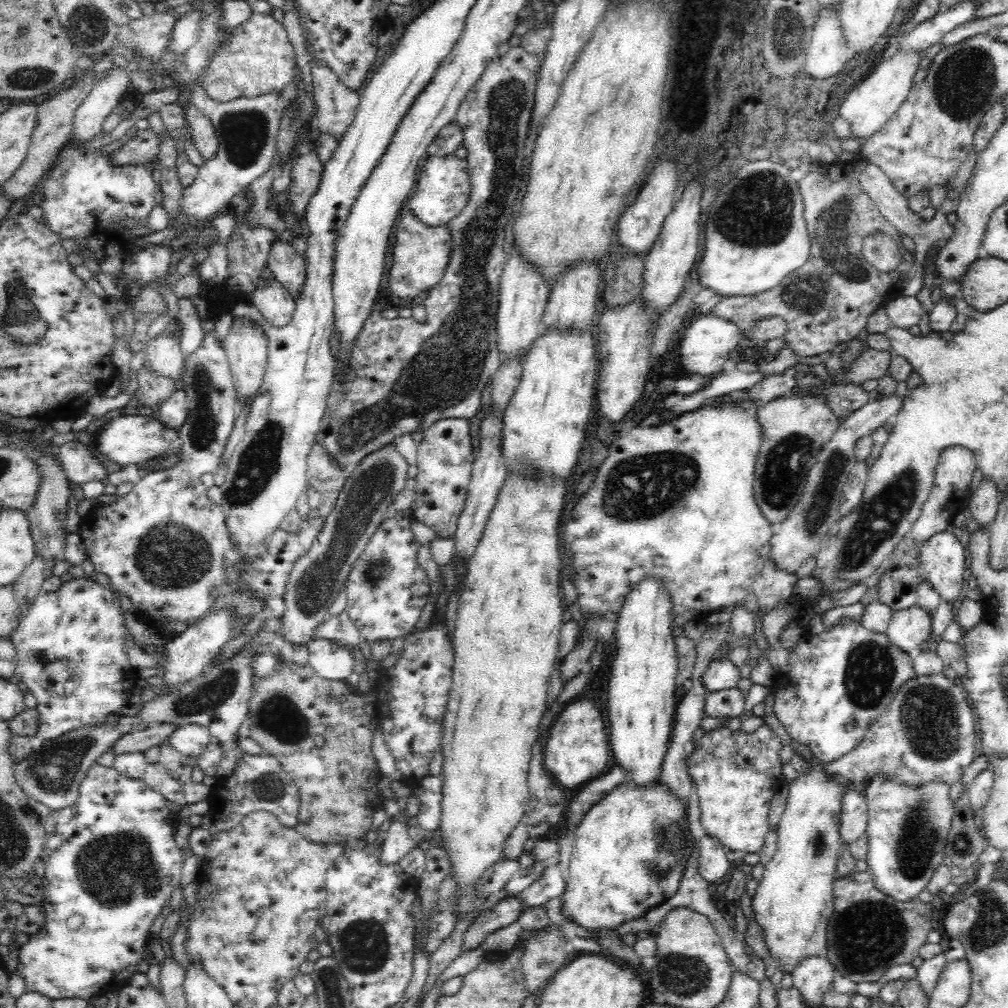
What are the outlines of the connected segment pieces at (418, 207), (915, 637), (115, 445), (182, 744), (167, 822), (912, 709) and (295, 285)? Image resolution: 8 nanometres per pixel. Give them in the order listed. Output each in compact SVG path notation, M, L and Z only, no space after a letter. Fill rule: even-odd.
M452 154L446 156L430 156L418 170L415 189L406 201L405 208L414 213L420 221L428 226L438 226L447 222L465 209L472 194L470 185L469 164Z
M915 605L908 610L894 612L885 633L886 637L888 637L888 641L890 641L892 645L908 653L911 657L914 657L919 650L918 645L930 637L930 624L931 617L926 613L926 610Z
M145 412L136 415L121 415L109 421L98 432L95 440L98 450L106 454L106 458L120 466L128 466L128 464L138 464L160 454L172 452L172 444L175 441L178 442L179 438L176 430L168 429L163 422L157 418L150 418Z
M186 724L186 726L176 727L166 744L174 750L188 756L198 756L206 750L206 746L212 742L209 729L199 724Z
M102 765L90 768L86 773L84 780L80 783L78 800L75 804L62 808L58 812L51 812L45 824L46 838L41 854L45 864L45 875L42 877L43 896L40 905L44 910L45 922L34 934L28 934L26 943L19 945L18 963L15 970L15 973L24 980L24 993L40 993L52 1001L61 998L88 1000L93 996L106 995L108 992L119 992L129 984L128 978L138 972L140 962L147 960L147 945L152 937L150 926L154 924L153 920L160 914L162 906L170 898L174 887L180 883L180 874L182 874L181 870L185 857L182 856L182 852L174 842L175 822L175 814L166 807L165 798L148 787L143 779L127 777L118 773L113 766L104 767ZM72 914L80 914L83 918L83 924L77 930L68 929L66 923Z
M942 673L916 676L896 692L886 710L883 710L883 713L866 730L862 743L848 754L823 767L830 775L840 774L854 785L868 784L874 775L878 775L882 779L896 781L904 787L919 787L926 783L942 782L951 788L960 781L964 769L968 768L976 758L974 740L976 740L974 714L966 691L959 682L949 680Z
M279 239L270 244L267 266L274 273L276 280L295 298L300 296L300 288L306 278L304 257L294 249L286 239Z

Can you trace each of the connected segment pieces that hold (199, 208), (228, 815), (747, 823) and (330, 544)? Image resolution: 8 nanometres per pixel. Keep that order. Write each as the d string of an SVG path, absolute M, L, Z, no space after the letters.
M203 82L196 86L190 102L198 106L198 111L208 115L218 141L216 154L198 166L194 183L185 188L182 198L181 210L189 216L189 221L200 222L233 206L239 194L248 190L250 184L269 169L285 102L279 94L264 94L258 98L216 103L207 96Z
M267 753L241 754L232 772L217 779L216 787L209 794L208 802L211 824L222 832L238 826L246 815L258 810L274 813L282 825L293 828L297 824L300 806L299 790L293 779L282 769L279 760Z
M764 723L757 731L754 731L752 734L746 734L741 730L733 733L730 729L716 729L708 734L704 734L704 736L695 743L695 747L693 753L687 757L686 767L688 767L688 773L690 773L690 777L692 777L692 781L694 781L694 785L696 785L696 797L698 797L699 808L700 808L700 823L702 823L702 827L708 836L720 841L722 843L722 847L724 850L732 852L746 852L748 854L758 853L759 850L764 846L766 834L768 834L768 830L772 828L768 821L768 816L770 812L770 802L774 798L777 792L783 792L783 779L782 779L782 764L780 763L780 759L778 758L778 751L782 748L782 742L780 737L775 733L770 731L770 728Z
M388 442L366 454L347 476L331 512L310 550L303 552L292 568L284 588L284 614L280 617L282 641L296 650L310 641L320 641L317 628L329 617L329 609L343 590L354 562L363 554L370 538L380 527L398 492L406 486L408 461L400 454L396 443Z

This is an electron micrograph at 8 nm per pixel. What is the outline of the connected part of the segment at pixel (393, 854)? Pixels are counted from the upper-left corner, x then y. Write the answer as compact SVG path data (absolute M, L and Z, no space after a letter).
M392 819L392 824L381 842L381 862L384 864L399 862L404 854L408 854L412 848L418 846L408 832L406 824Z

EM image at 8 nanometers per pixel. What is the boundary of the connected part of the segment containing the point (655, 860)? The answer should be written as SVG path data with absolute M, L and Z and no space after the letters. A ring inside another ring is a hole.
M630 780L619 784L590 807L572 834L573 853L559 907L564 918L591 932L616 929L669 899L678 890L682 870L690 858L692 840L696 841L695 833L690 836L690 826L682 808L684 803L676 799L664 783L636 787Z

